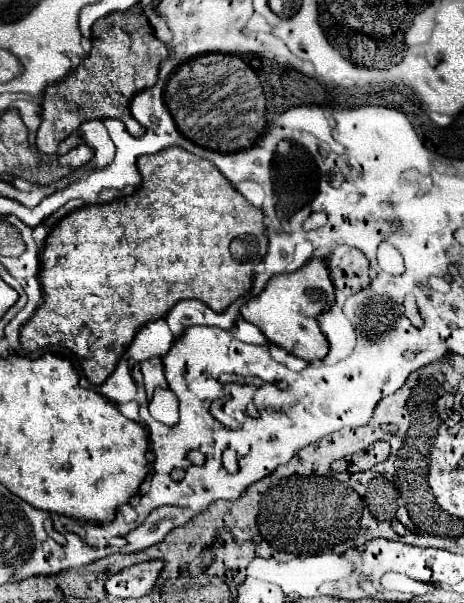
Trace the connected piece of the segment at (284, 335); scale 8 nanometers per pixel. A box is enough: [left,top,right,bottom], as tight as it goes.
[240,257,334,361]

